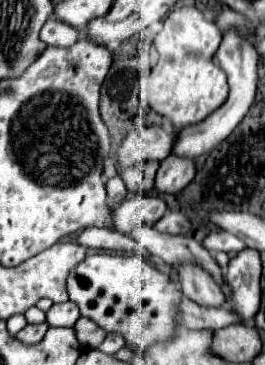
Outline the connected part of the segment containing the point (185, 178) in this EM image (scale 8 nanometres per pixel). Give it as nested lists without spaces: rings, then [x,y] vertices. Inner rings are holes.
[[[170,155],[160,163],[154,187],[162,195],[176,195],[194,179],[194,175],[196,175],[196,169],[192,159]]]

